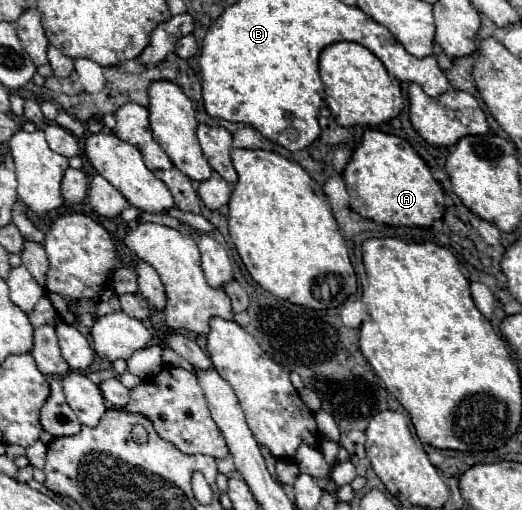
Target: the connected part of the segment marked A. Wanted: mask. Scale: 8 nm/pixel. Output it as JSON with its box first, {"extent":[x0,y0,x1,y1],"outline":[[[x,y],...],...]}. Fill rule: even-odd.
{"extent":[344,130,444,226],"outline":[[[364,130],[362,142],[344,170],[350,208],[362,218],[390,226],[432,226],[444,214],[444,190],[412,146],[380,130]]]}

